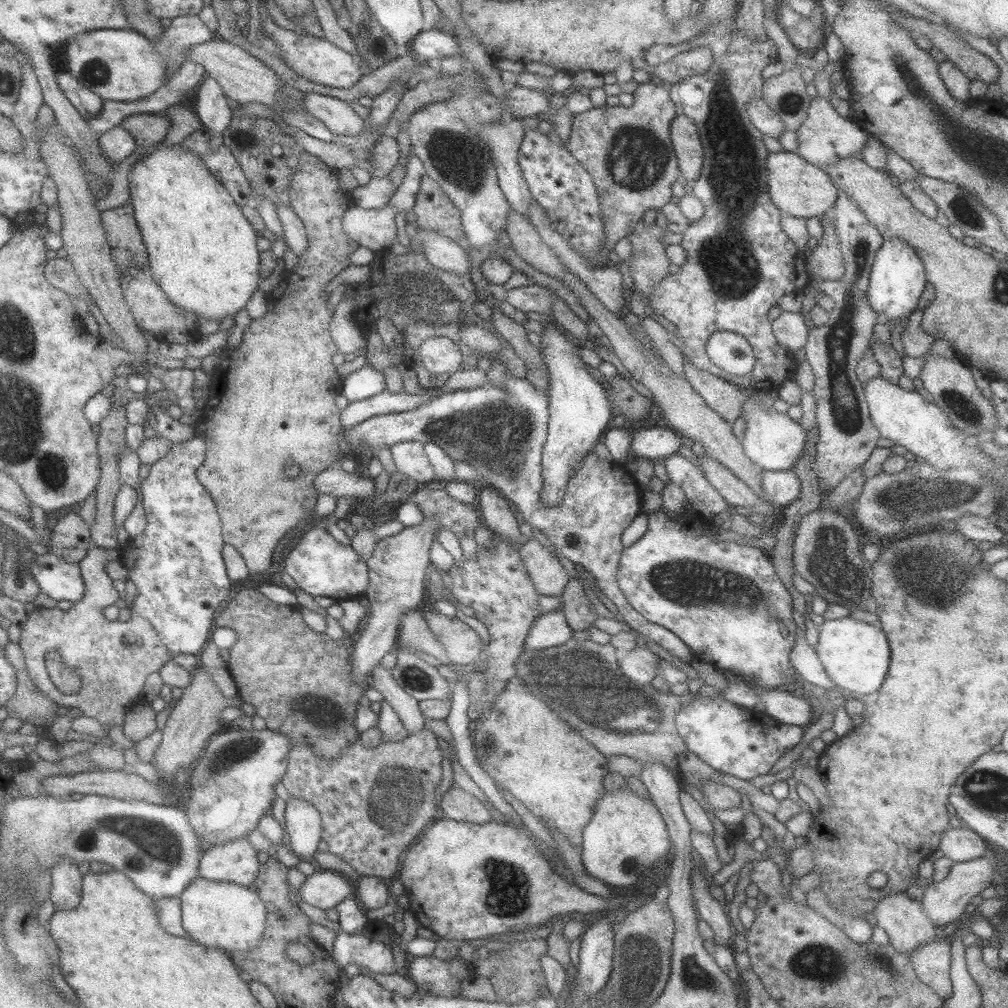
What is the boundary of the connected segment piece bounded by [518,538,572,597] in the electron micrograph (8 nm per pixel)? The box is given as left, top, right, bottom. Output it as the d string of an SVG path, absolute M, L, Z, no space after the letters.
M536 538L523 541L518 549L536 590L547 597L561 596L572 577L558 558Z

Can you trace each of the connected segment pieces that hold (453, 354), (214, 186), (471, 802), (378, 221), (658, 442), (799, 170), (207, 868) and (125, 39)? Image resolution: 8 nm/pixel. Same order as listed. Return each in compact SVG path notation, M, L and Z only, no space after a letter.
M430 337L419 346L420 363L434 376L454 374L467 367L460 347L448 337Z
M157 143L154 147L154 152L144 154L139 161L132 166L129 174L130 183L130 204L134 208L134 217L136 223L140 227L141 235L144 244L147 246L148 262L152 271L154 281L160 286L162 292L166 294L166 298L170 299L176 306L181 309L194 313L196 316L206 317L209 319L218 319L220 322L223 318L230 315L236 315L239 310L246 306L246 303L253 294L258 290L258 286L262 282L260 277L260 250L258 250L257 242L260 233L254 230L250 222L244 217L241 207L233 201L232 196L225 190L224 186L220 184L220 180L210 174L210 170L206 170L204 161L200 160L196 154L192 154L190 150L184 150L180 145L160 146Z
M456 785L451 786L442 795L440 816L476 824L484 824L493 820L490 811L484 807L484 803Z
M390 204L372 210L350 208L344 214L342 227L344 227L344 232L359 246L372 251L389 249L397 242L395 217L399 212L396 207L390 207Z
M655 427L630 429L632 440L629 452L634 452L636 457L650 459L666 458L669 454L678 452L682 444L687 444L687 439L672 428Z
M774 152L766 160L768 195L772 203L789 216L795 218L822 218L830 214L839 198L839 189L832 178L820 167L808 164L808 161L795 152Z
M246 837L218 844L201 855L199 876L249 887L260 872L258 853Z
M96 29L75 36L66 48L66 70L104 100L132 102L154 94L166 80L154 42L134 29Z

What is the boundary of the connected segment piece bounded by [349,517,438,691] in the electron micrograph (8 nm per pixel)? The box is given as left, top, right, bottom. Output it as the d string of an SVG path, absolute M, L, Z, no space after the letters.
M424 517L416 526L404 527L373 545L372 556L366 562L369 585L364 593L370 602L368 623L362 633L349 643L353 662L351 678L361 691L367 688L372 670L380 665L388 652L394 651L400 634L401 614L405 610L418 608L422 600L428 599L426 568L431 562L429 556L437 535L437 524Z

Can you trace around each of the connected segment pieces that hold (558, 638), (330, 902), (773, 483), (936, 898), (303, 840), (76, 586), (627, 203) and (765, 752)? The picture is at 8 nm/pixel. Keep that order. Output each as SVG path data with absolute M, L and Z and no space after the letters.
M563 608L556 609L540 615L532 624L528 638L524 642L524 650L542 652L544 649L565 645L572 638L572 628L566 622Z
M317 869L299 886L298 894L309 905L328 911L344 897L355 897L356 885L332 870Z
M793 469L763 471L763 489L767 500L783 508L792 504L801 493L801 480Z
M986 857L975 858L966 862L954 863L947 877L940 882L932 882L923 894L924 914L937 926L942 924L958 923L958 919L964 913L966 906L974 896L992 884L995 869Z
M290 796L286 802L285 824L291 840L288 847L300 859L314 858L323 833L320 811L307 800Z
M48 550L33 558L30 574L34 577L41 592L54 600L78 602L85 593L84 579L79 563L66 562Z
M655 80L637 86L630 107L604 105L573 115L571 137L564 148L590 174L607 234L599 256L590 264L600 266L609 262L608 253L618 240L638 229L646 211L659 210L670 203L672 184L681 178L671 140L672 120L677 114L669 87Z
M696 694L694 702L685 705L675 718L679 736L687 747L712 769L747 781L768 774L784 755L785 748L794 748L804 736L803 726L782 724L765 712L744 709L726 701L723 696L707 698Z

